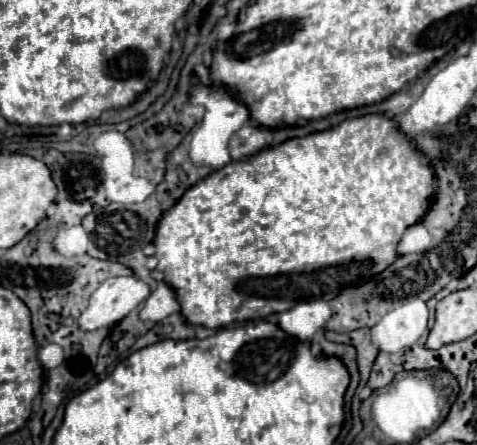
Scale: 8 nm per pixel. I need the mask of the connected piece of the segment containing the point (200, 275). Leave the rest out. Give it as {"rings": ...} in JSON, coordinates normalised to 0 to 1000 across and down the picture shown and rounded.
{"rings":[[[786,254],[748,267],[727,267],[686,294],[652,299],[639,303],[635,312],[631,308],[602,312],[581,330],[568,330],[526,353],[526,366],[518,357],[497,366],[484,362],[480,371],[447,384],[442,398],[405,416],[371,452],[371,465],[363,465],[363,474],[346,474],[346,492],[338,492],[338,510],[329,510],[329,537],[325,537],[325,578],[333,587],[329,604],[346,613],[346,636],[354,636],[371,654],[379,703],[388,708],[392,726],[426,730],[434,739],[459,739],[484,730],[488,721],[539,717],[539,712],[560,712],[568,703],[589,703],[618,690],[631,676],[656,676],[656,672],[690,676],[719,649],[765,636],[828,591],[828,582],[836,578],[832,551],[849,515],[874,506],[895,479],[891,465],[899,447],[912,438],[908,416],[912,416],[912,375],[904,366],[887,366],[887,344],[870,330],[866,312],[836,290],[832,272],[820,258]]]}

